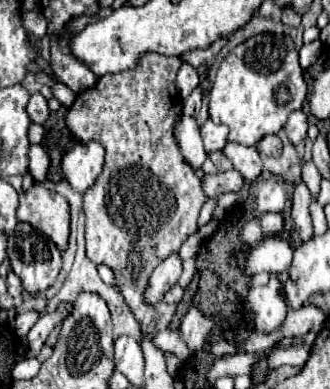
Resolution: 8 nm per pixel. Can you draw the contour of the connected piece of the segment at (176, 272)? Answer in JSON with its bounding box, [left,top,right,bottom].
[143,255,181,303]

